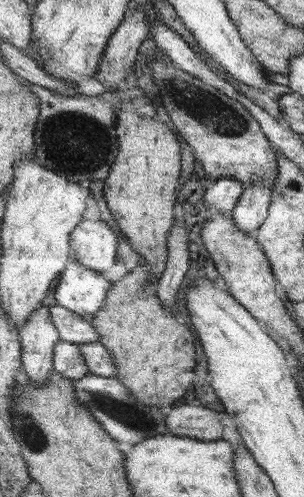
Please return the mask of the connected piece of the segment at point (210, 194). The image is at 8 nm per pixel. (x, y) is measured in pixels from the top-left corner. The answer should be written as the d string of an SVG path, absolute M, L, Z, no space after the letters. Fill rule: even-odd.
M220 178L212 182L211 186L206 190L204 196L205 206L209 209L211 215L216 212L230 214L242 197L245 188L245 183L242 183L242 180Z

